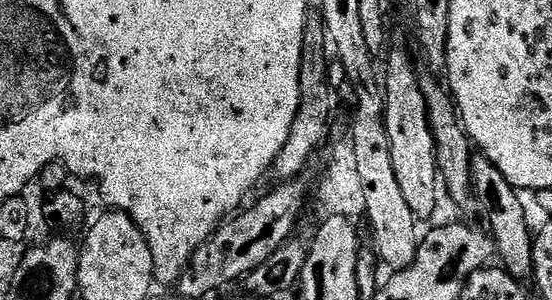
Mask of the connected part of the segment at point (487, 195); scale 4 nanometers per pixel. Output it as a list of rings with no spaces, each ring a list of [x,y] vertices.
[[[477,154],[473,158],[473,182],[472,189],[474,195],[481,199],[481,204],[485,207],[485,212],[489,215],[488,231],[493,237],[493,247],[498,257],[502,256],[503,267],[519,281],[525,282],[533,275],[533,237],[534,233],[529,232],[529,220],[525,217],[525,208],[521,205],[522,193],[518,189],[511,186],[511,182],[507,182],[507,178],[499,172],[499,166],[495,166],[492,161],[485,155]]]

